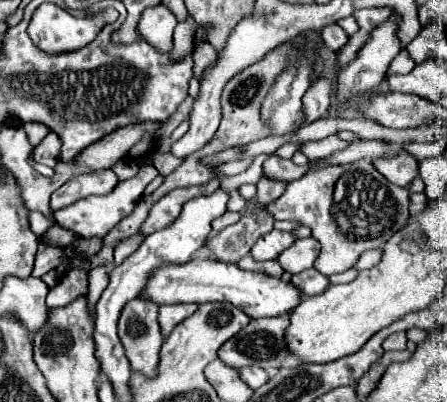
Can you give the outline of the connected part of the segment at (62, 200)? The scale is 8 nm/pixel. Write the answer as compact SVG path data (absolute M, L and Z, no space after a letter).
M110 169L100 171L100 173L76 175L52 193L50 207L52 207L52 211L58 211L62 207L76 203L78 199L88 197L88 195L108 195L116 185L118 185L118 179L116 179L114 171L110 171Z

